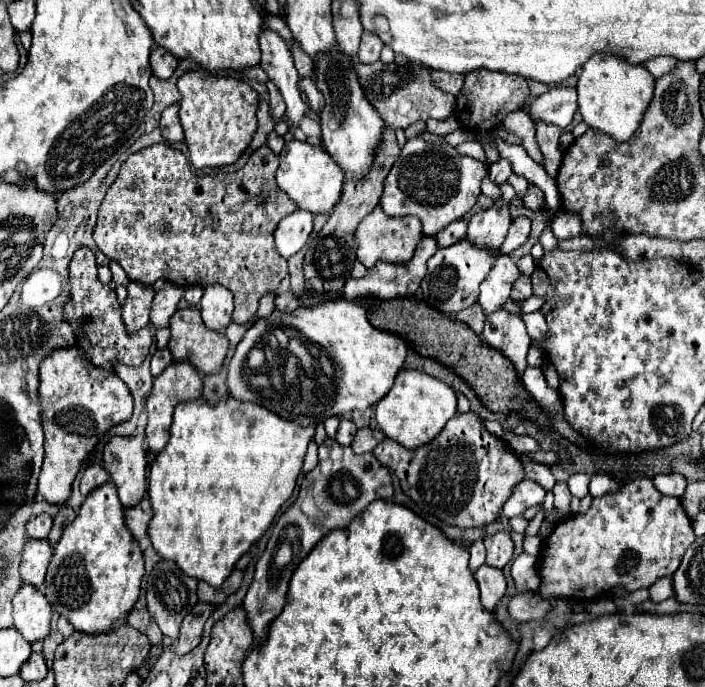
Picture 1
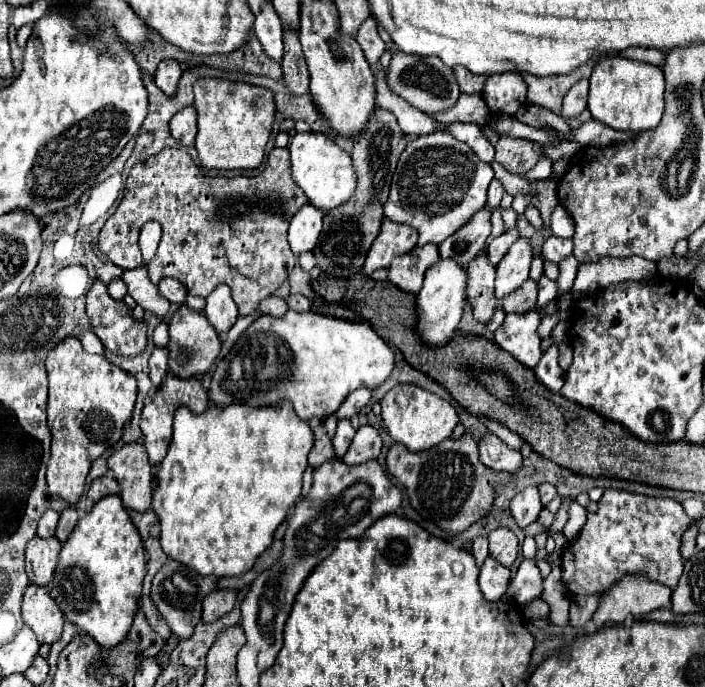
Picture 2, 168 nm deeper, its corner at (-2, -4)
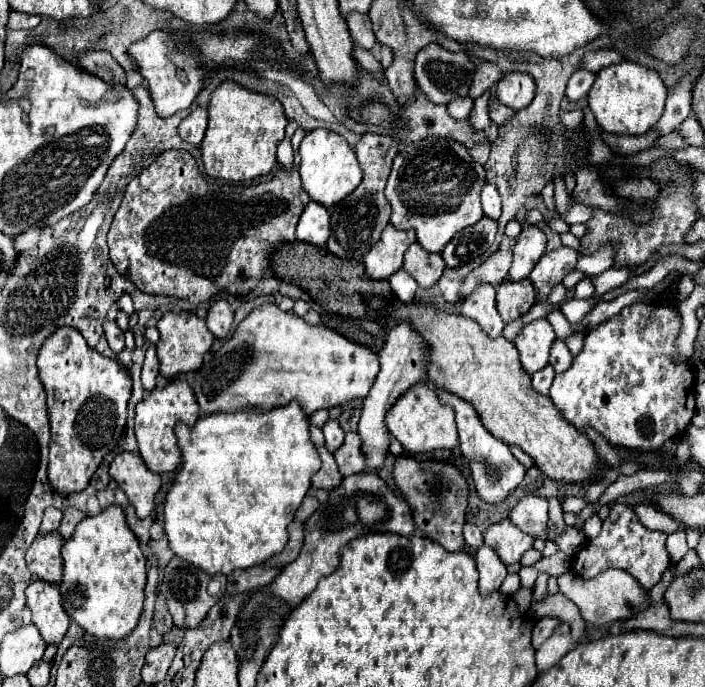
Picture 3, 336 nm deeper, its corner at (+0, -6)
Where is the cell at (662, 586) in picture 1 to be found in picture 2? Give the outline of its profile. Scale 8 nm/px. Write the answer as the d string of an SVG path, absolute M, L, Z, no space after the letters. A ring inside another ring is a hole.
M623 578L621 582L617 582L617 586L611 586L609 592L603 592L601 604L593 614L593 622L595 626L623 624L629 614L641 616L651 610L669 606L671 606L671 588L643 578L631 582L629 578Z

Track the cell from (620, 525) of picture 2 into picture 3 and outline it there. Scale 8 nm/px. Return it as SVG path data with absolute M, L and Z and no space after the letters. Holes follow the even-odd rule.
M613 504L609 516L603 520L603 530L599 532L599 536L587 540L581 550L571 558L571 570L581 578L595 578L603 570L619 568L629 572L643 588L649 590L661 580L663 572L671 564L669 552L665 550L665 540L667 534L645 528L631 506Z

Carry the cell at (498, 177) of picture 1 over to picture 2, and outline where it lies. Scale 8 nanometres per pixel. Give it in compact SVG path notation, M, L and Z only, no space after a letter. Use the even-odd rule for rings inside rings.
M495 178L495 180L491 182L491 186L489 186L489 200L487 200L487 202L489 202L491 206L497 208L497 206L501 204L501 196L503 196L503 192L505 192L505 188L503 188L501 180Z

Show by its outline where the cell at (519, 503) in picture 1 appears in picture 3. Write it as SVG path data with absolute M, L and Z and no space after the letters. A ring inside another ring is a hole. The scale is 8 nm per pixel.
M523 496L511 510L509 520L533 538L541 538L549 524L549 506L541 496Z

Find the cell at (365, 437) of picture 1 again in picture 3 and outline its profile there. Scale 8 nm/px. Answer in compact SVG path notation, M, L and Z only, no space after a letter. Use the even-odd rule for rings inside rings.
M351 432L345 436L343 446L333 454L337 468L343 476L359 474L365 468L365 456L361 452L361 438L357 432Z

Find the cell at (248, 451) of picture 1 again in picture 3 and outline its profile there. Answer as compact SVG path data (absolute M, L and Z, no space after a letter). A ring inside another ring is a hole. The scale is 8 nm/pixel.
M293 400L287 406L273 408L273 410L263 412L263 414L243 412L243 410L241 412L213 412L213 414L197 420L197 424L193 428L187 428L185 424L179 424L175 428L175 432L177 432L177 438L179 438L179 446L183 450L183 464L177 470L175 482L173 482L173 486L169 488L169 492L165 496L165 532L167 532L169 546L175 552L175 556L195 564L205 574L211 574L211 576L213 574L225 574L227 576L237 568L251 568L251 566L263 564L269 558L273 558L275 554L279 554L285 548L287 540L289 540L287 526L293 520L297 508L301 506L301 500L305 498L305 494L311 486L311 476L321 468L321 458L319 458L319 454L315 450L315 444L311 440L311 434L309 434L309 420L307 420L305 412L301 410L301 406Z

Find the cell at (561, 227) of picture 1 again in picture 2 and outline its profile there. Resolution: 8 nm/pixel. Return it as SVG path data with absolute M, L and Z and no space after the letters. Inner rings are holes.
M549 236L543 244L543 256L551 262L559 262L565 256L573 252L573 240L571 238L559 238L559 236Z

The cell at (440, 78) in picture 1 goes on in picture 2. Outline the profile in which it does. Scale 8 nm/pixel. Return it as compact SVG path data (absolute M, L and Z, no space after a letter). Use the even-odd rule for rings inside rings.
M457 66L453 72L455 72L455 78L457 78L459 90L463 94L477 94L477 92L481 92L481 86L485 84L485 78L469 74L469 70L463 70L463 66Z

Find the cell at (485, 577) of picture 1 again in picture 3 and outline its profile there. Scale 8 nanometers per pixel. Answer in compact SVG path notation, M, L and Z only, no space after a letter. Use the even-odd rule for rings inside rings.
M483 544L477 550L475 560L477 560L477 570L479 570L479 592L489 594L489 592L499 590L501 582L507 576L507 568L501 564L499 556L495 556L495 550Z

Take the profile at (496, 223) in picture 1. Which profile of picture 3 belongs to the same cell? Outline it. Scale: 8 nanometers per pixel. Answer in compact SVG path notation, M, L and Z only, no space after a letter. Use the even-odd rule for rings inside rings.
M479 286L465 302L461 302L461 314L479 322L491 338L497 338L503 332L505 324L495 306L495 286Z

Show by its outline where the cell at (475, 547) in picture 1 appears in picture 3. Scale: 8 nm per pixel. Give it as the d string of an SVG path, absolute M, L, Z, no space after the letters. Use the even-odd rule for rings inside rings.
M465 522L465 526L463 526L463 538L465 538L469 548L481 548L483 546L483 534L471 522Z

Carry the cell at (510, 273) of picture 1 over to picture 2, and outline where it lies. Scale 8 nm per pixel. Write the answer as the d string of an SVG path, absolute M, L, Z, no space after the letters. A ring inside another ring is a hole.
M519 238L505 258L497 266L497 280L495 280L495 296L503 300L507 294L517 290L529 278L531 266L531 244L525 238Z

